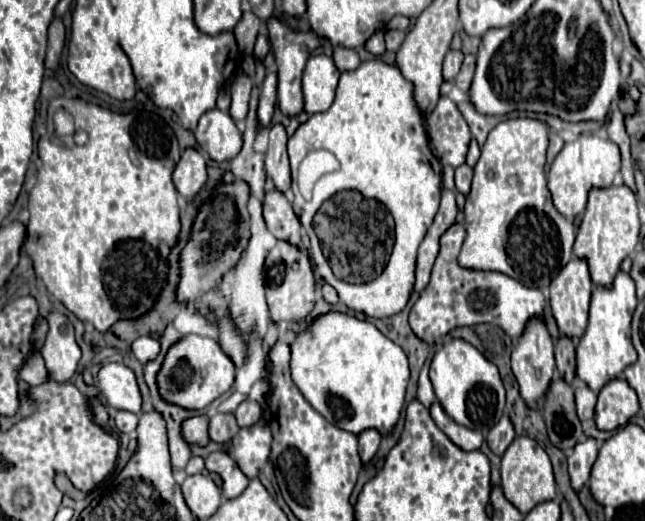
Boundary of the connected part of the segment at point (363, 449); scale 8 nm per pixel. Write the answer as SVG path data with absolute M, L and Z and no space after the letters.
M368 428L358 436L358 440L360 440L360 458L362 458L362 462L368 462L368 460L374 458L374 454L376 454L376 450L380 446L382 434L378 430L374 430L374 428Z

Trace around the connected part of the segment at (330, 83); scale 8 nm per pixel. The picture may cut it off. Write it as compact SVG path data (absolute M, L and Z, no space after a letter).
M326 54L310 56L304 68L304 76L302 76L304 110L308 114L324 112L330 108L336 86L338 86L338 78L340 78L340 72L334 66L330 56Z

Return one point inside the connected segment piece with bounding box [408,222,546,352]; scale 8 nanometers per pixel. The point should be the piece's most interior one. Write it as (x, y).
(456, 296)

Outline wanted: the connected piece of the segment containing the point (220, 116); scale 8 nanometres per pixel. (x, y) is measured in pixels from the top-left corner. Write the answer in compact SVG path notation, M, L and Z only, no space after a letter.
M212 108L208 110L196 130L196 142L198 146L214 160L214 162L226 162L232 160L240 148L242 148L242 136L230 118L230 114Z

